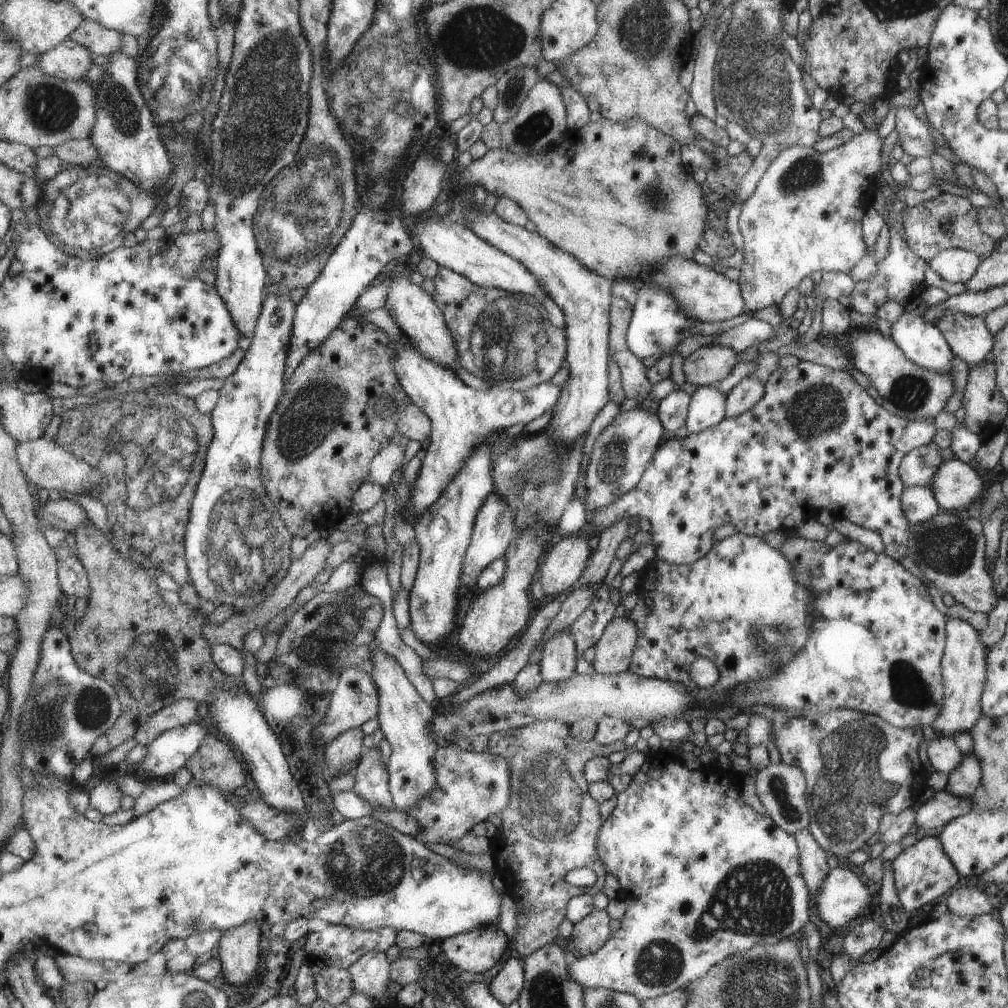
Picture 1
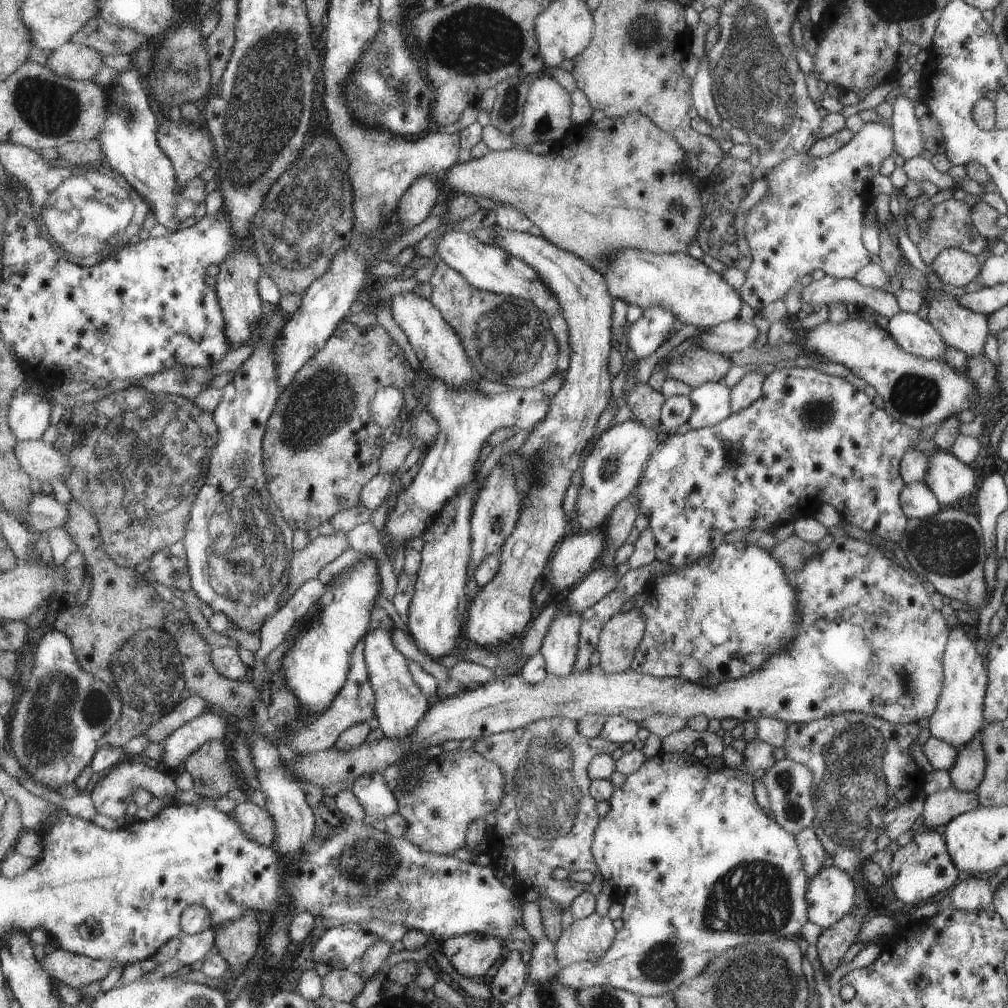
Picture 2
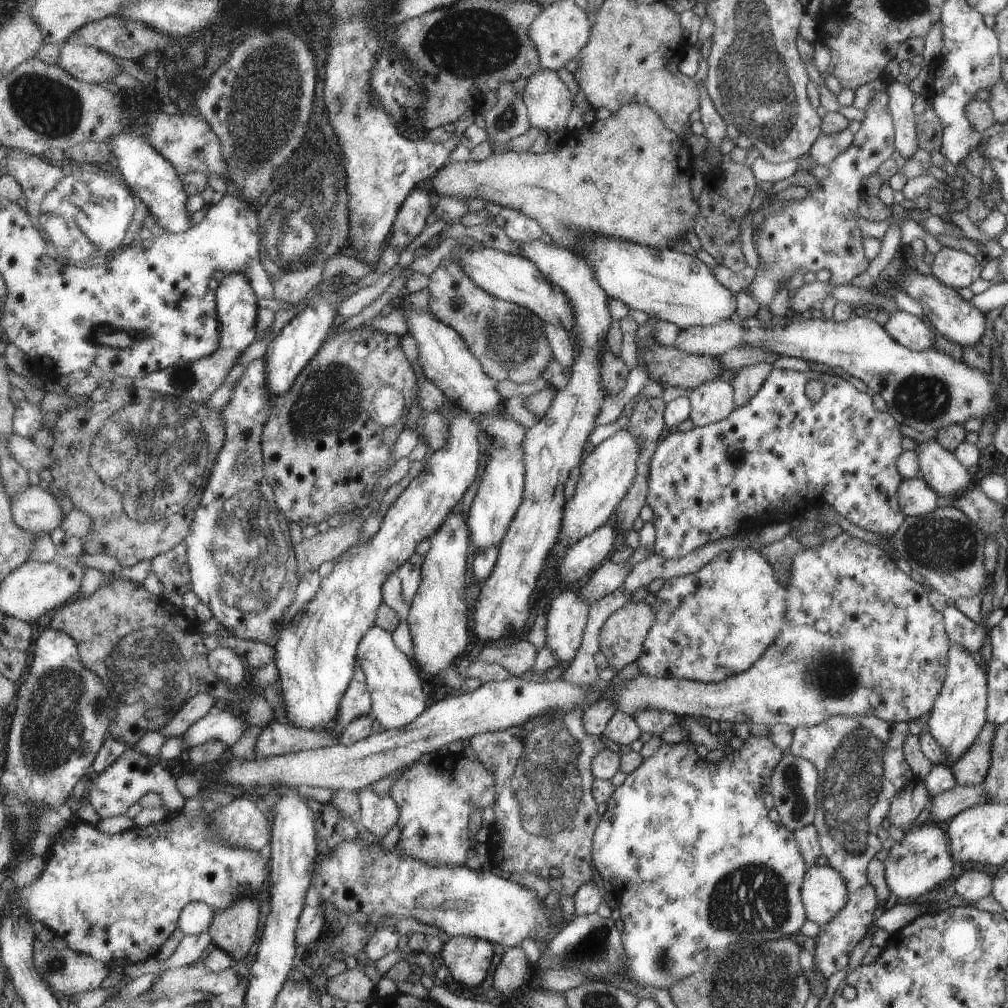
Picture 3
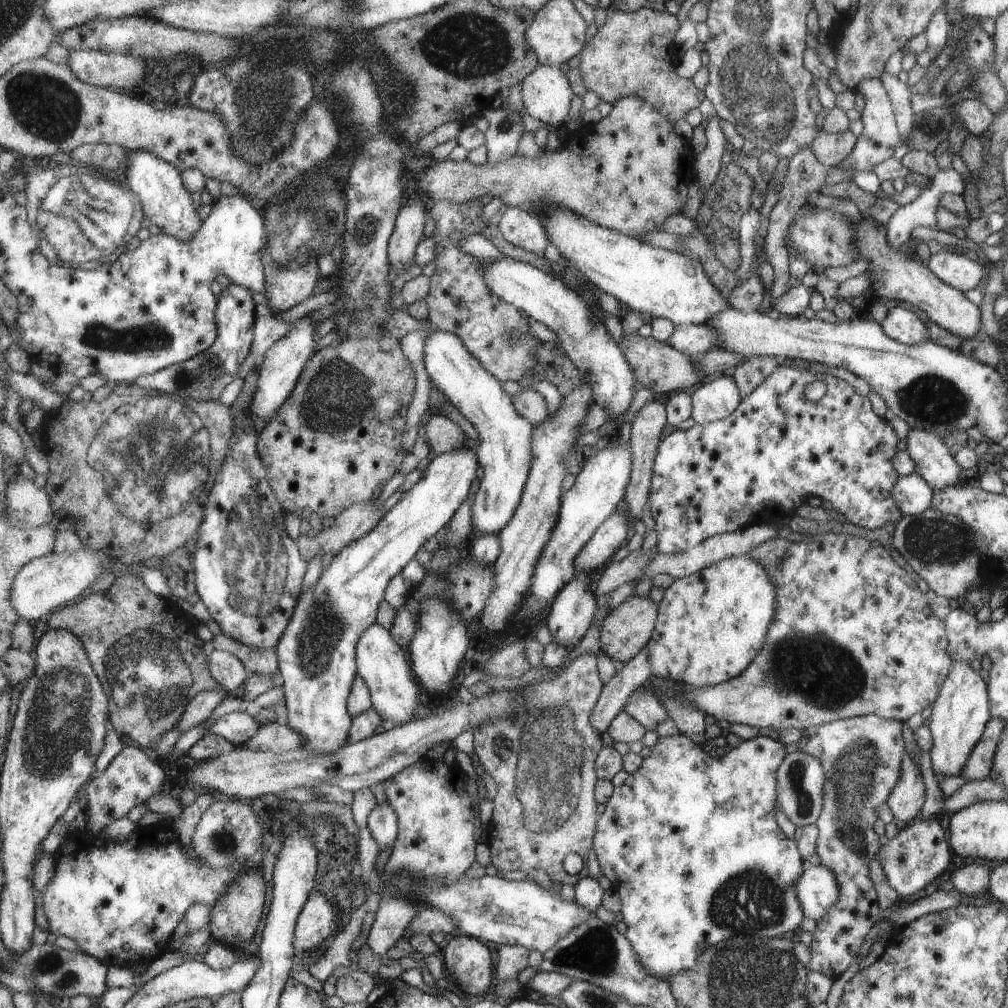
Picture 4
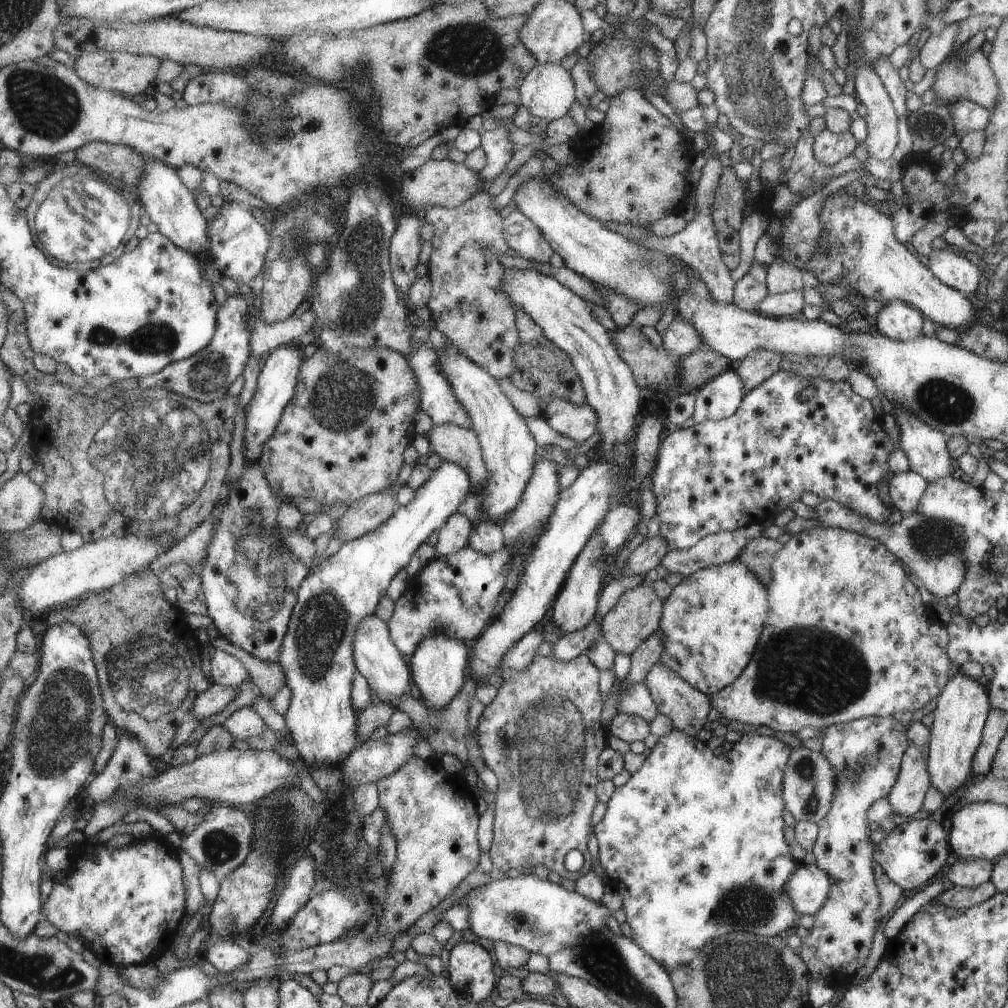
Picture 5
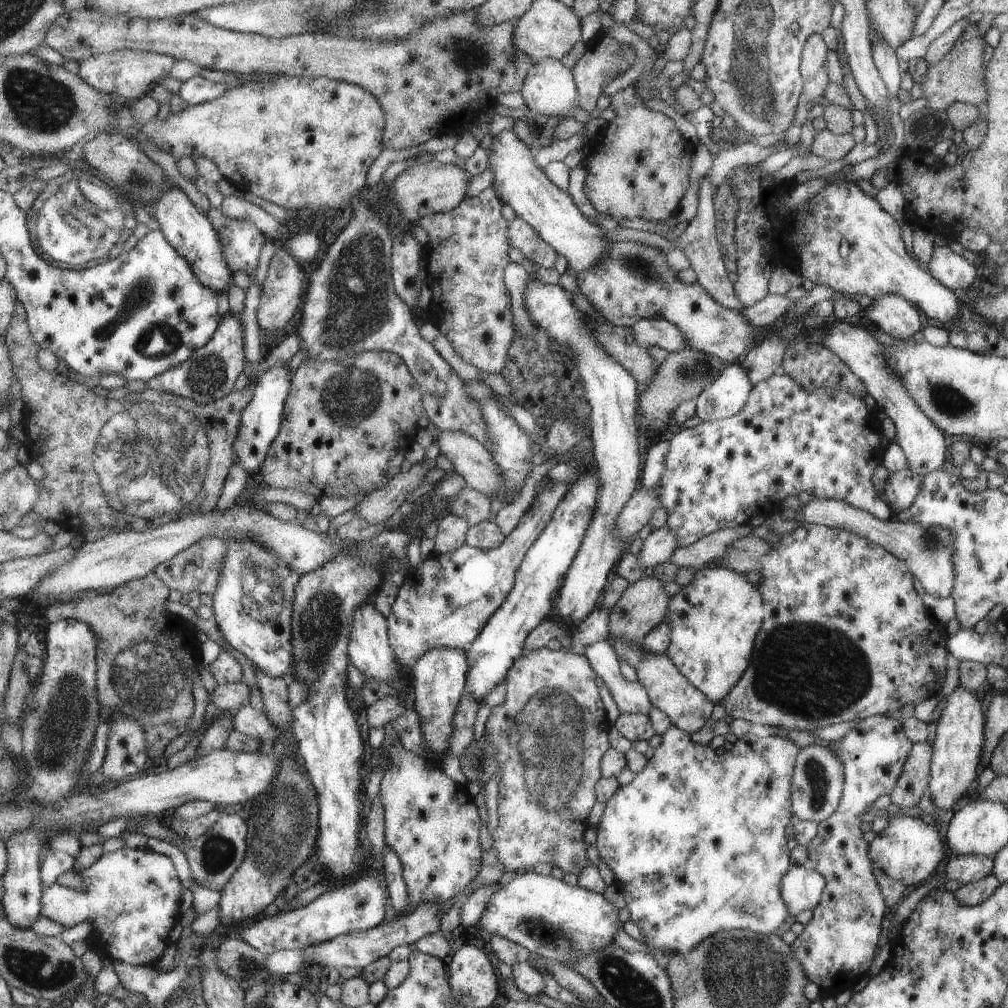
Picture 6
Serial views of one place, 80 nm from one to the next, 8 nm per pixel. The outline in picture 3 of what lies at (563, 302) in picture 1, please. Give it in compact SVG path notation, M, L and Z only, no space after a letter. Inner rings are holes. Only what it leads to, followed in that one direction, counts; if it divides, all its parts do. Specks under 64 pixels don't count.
M540 241L532 243L520 243L521 256L537 264L537 267L553 282L565 292L575 310L575 328L572 335L575 336L574 346L576 346L576 356L571 368L571 375L568 384L560 388L555 394L554 400L544 418L541 418L534 426L528 428L526 432L523 450L525 451L525 478L524 500L517 510L516 516L509 524L509 530L502 537L499 544L499 555L494 570L483 582L481 594L474 605L474 632L480 640L484 640L490 645L501 644L507 636L514 630L520 630L530 614L530 600L535 594L534 586L539 580L541 572L545 569L546 556L552 552L560 537L561 526L564 522L564 510L566 496L564 496L564 484L568 480L570 470L581 464L582 446L588 440L590 432L594 430L594 420L601 412L604 404L604 396L607 396L605 387L601 383L601 354L606 349L606 333L613 318L609 312L609 295L597 282L596 275L588 267L587 261L576 252L564 248L547 246Z

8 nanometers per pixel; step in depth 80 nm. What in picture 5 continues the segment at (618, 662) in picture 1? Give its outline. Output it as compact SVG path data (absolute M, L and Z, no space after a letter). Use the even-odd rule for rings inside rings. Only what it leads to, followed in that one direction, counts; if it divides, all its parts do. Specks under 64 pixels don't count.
M641 583L632 590L626 590L618 603L602 620L600 628L602 628L601 638L610 644L610 648L616 653L622 653L629 657L637 650L642 642L646 641L652 634L657 633L658 626L661 625L662 604L664 601L654 592L651 584Z

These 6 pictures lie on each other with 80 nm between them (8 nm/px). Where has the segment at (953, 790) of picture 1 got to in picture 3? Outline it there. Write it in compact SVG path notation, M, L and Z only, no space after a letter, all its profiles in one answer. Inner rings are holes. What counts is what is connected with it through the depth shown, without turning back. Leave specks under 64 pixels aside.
M992 723L986 725L970 750L950 767L957 785L969 786L985 782L992 762L991 747L997 728Z

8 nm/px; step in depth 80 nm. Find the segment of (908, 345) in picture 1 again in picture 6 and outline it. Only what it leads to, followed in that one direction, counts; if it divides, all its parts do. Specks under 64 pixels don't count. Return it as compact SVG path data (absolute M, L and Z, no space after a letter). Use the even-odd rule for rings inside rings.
M886 294L884 298L872 301L870 308L864 310L864 316L899 340L908 340L923 328L918 310L898 294Z

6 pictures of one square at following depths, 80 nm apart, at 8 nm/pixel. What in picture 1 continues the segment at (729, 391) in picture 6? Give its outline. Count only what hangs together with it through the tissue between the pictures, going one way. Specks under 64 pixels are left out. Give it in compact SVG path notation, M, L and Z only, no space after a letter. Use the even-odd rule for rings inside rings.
M716 385L697 388L691 396L685 425L688 433L700 433L726 417L726 398Z

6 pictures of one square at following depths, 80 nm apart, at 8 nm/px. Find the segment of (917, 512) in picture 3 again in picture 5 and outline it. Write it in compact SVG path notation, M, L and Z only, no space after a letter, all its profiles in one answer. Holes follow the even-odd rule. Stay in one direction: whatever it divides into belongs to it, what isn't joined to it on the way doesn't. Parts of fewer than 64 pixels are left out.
M908 472L894 475L890 480L890 497L892 506L902 514L915 513L928 490L929 482L920 474Z

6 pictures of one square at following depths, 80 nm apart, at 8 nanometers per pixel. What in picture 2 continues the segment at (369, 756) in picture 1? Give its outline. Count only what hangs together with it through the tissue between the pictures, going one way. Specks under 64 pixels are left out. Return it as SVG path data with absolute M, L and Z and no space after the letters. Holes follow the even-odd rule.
M382 770L374 774L364 774L353 787L368 812L367 820L378 828L383 827L384 820L388 820L392 814L401 813L394 786L386 784L384 773Z

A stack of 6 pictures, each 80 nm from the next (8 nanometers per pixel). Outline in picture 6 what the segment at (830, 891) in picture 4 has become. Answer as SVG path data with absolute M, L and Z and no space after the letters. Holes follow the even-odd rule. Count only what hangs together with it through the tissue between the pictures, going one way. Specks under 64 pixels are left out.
M794 864L781 884L782 899L788 904L790 915L817 909L827 885L825 876L820 872Z

